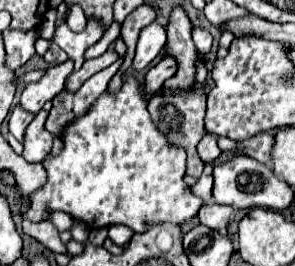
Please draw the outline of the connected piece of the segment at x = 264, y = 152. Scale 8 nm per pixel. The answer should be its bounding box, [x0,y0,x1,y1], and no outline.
[219,132,273,164]

